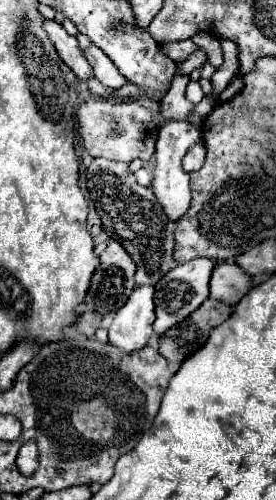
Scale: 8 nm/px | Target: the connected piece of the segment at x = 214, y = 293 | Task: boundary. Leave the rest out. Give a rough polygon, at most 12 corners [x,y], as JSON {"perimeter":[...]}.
{"perimeter":[[220,261],[210,297],[236,305],[254,283],[236,263]]}

